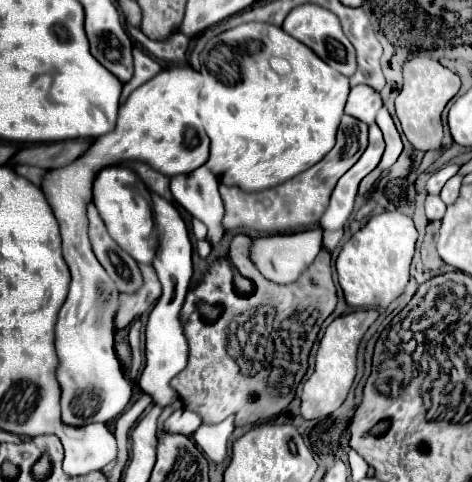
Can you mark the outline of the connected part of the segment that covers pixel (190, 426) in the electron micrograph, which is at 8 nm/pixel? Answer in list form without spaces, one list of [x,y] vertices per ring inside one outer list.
[[[177,410],[165,420],[165,432],[191,436],[201,426],[201,418],[189,410]]]

